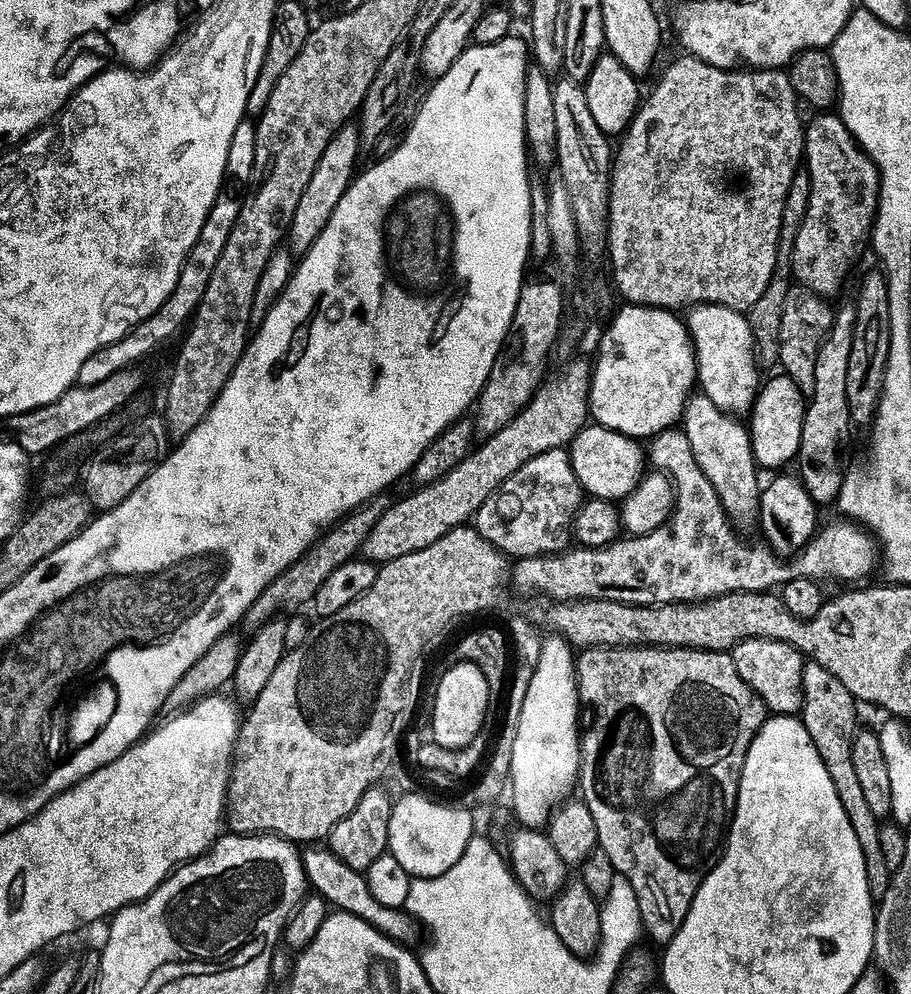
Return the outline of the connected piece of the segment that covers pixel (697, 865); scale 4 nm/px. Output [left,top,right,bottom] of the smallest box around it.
[576,648,770,946]

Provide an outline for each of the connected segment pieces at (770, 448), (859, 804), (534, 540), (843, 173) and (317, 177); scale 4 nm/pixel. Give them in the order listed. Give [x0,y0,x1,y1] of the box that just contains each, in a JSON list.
[[750,374,808,470],[802,662,890,898],[474,448,586,560],[792,114,880,298],[286,126,362,258]]

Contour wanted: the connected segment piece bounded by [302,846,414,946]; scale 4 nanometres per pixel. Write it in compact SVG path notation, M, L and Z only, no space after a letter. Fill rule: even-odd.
M327 846L305 847L302 852L302 863L311 891L321 896L335 911L345 912L354 918L362 918L362 922L374 926L382 935L389 936L397 944L411 945L412 928L414 929L412 917L407 911L382 906L378 898L370 894L365 873L350 870L350 866L346 866L346 862L342 862L342 858L338 858Z

